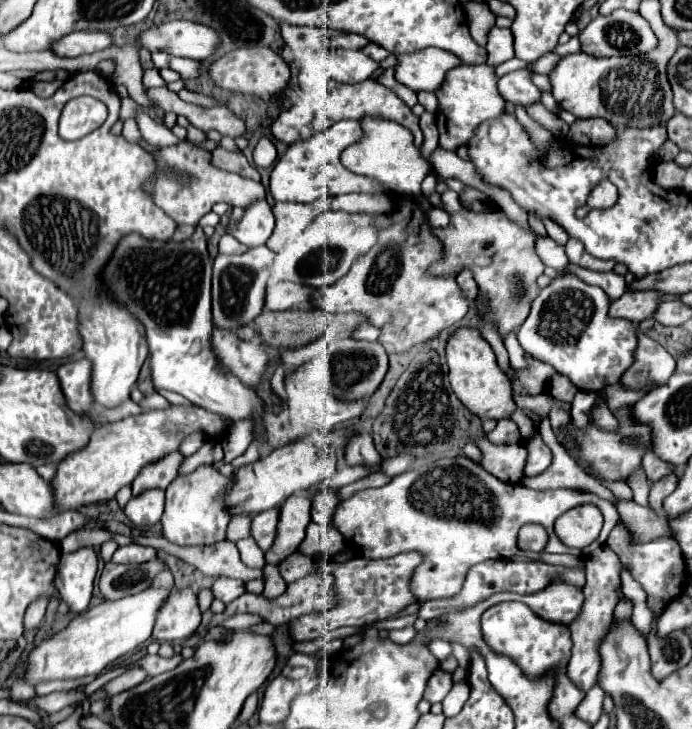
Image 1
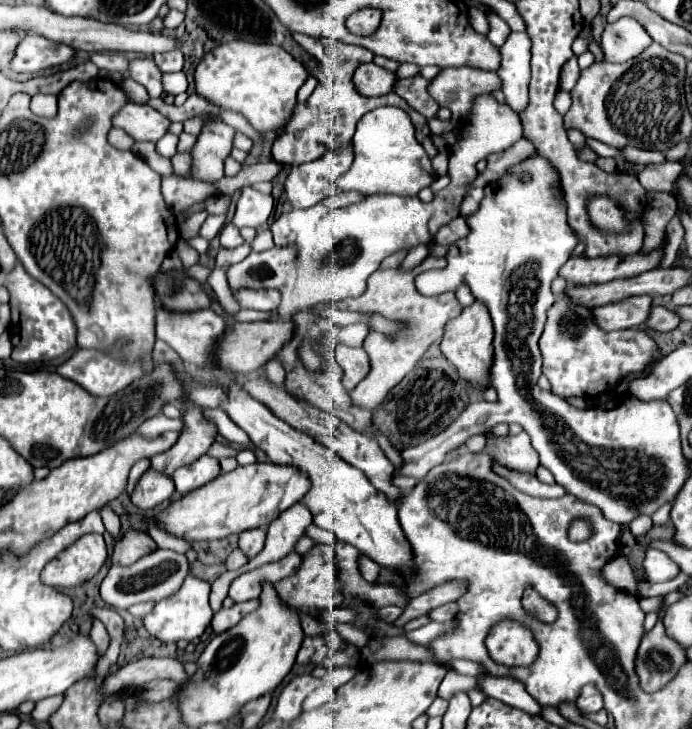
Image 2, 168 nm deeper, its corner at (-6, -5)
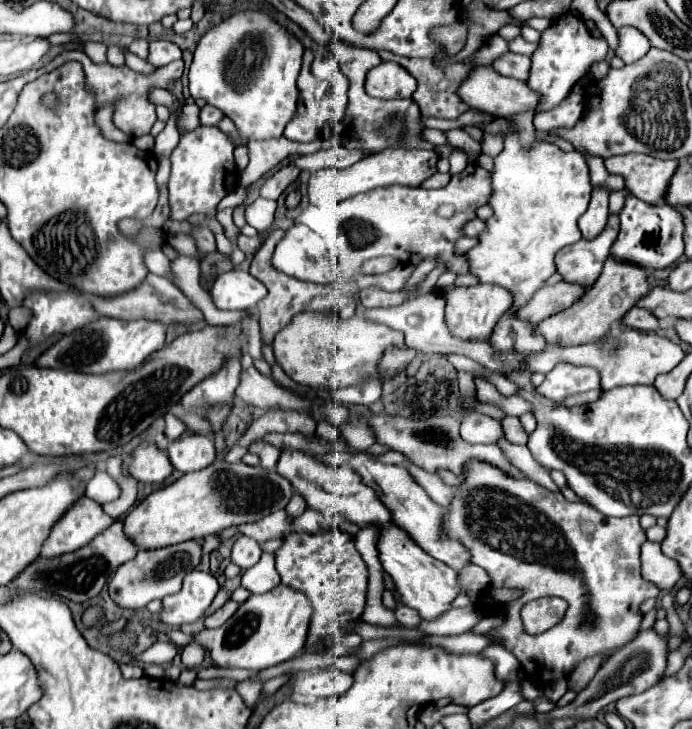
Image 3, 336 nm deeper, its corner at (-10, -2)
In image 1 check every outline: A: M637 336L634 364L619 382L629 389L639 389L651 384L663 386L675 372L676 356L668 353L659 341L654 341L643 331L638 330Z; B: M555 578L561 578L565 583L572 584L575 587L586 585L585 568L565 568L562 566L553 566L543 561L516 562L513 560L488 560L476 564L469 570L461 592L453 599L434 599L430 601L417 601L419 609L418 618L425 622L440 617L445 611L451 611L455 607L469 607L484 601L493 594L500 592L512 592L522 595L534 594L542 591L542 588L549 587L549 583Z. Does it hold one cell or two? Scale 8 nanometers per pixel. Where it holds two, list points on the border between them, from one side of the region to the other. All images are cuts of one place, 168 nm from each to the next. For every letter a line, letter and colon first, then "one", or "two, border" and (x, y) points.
A: one
B: one

